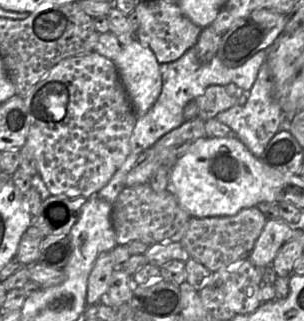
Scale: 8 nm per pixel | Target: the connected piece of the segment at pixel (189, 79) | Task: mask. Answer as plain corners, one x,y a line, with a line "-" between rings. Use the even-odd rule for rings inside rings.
193,46
179,59
160,64
162,79
161,93
153,106
145,114
137,116
136,124
130,138
129,153
124,163
96,195
113,205
117,196
125,187
126,177
139,155
146,149
152,147
162,136
178,128
185,122
183,110
189,101
202,95
206,88
211,85
226,86
234,83
242,90
250,91
257,79
262,64
267,60
267,54
268,50
261,50
243,65
230,68
225,66
217,55
210,62
202,63
198,59
195,47

